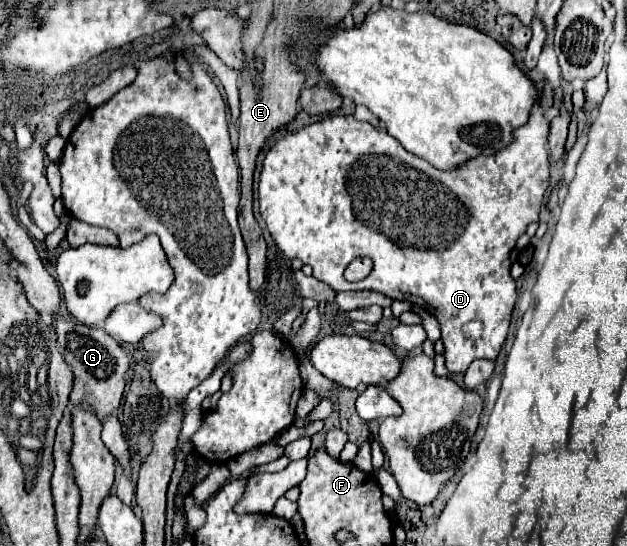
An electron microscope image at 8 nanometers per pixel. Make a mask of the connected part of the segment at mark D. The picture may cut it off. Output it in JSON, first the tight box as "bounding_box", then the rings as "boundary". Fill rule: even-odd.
{"bounding_box":[258,79,552,373],"boundary":[[[546,79],[544,81],[544,91],[540,95],[538,107],[530,113],[530,121],[516,129],[512,133],[512,141],[508,147],[500,149],[494,155],[480,155],[476,159],[470,159],[462,163],[458,169],[452,171],[442,171],[432,167],[428,161],[410,155],[392,135],[388,135],[386,129],[374,129],[366,121],[356,121],[352,115],[336,115],[328,117],[316,123],[310,123],[298,131],[288,133],[286,137],[278,139],[266,153],[262,161],[262,173],[260,173],[260,183],[258,183],[258,201],[260,201],[260,215],[276,243],[276,247],[290,259],[300,259],[304,265],[314,267],[314,277],[326,285],[330,285],[334,291],[378,291],[386,297],[398,299],[398,301],[408,301],[412,305],[424,307],[428,313],[432,313],[442,329],[442,341],[444,341],[444,357],[446,357],[446,369],[450,373],[464,373],[468,365],[474,359],[496,359],[506,333],[510,325],[510,315],[514,309],[517,299],[516,281],[510,277],[510,251],[516,245],[516,239],[526,231],[526,225],[532,221],[538,221],[544,193],[550,185],[550,159],[546,155],[546,137],[548,137],[548,127],[550,121],[546,119],[546,111],[552,107],[552,83]],[[356,257],[370,257],[374,267],[372,273],[358,281],[358,283],[348,283],[344,279],[344,269],[350,265],[352,259]]]}

